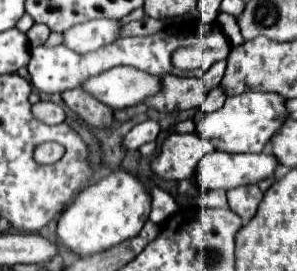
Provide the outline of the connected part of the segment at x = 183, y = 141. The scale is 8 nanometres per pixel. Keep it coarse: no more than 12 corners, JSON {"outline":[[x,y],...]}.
{"outline":[[170,133],[152,159],[152,175],[190,179],[212,143],[196,133]]}

